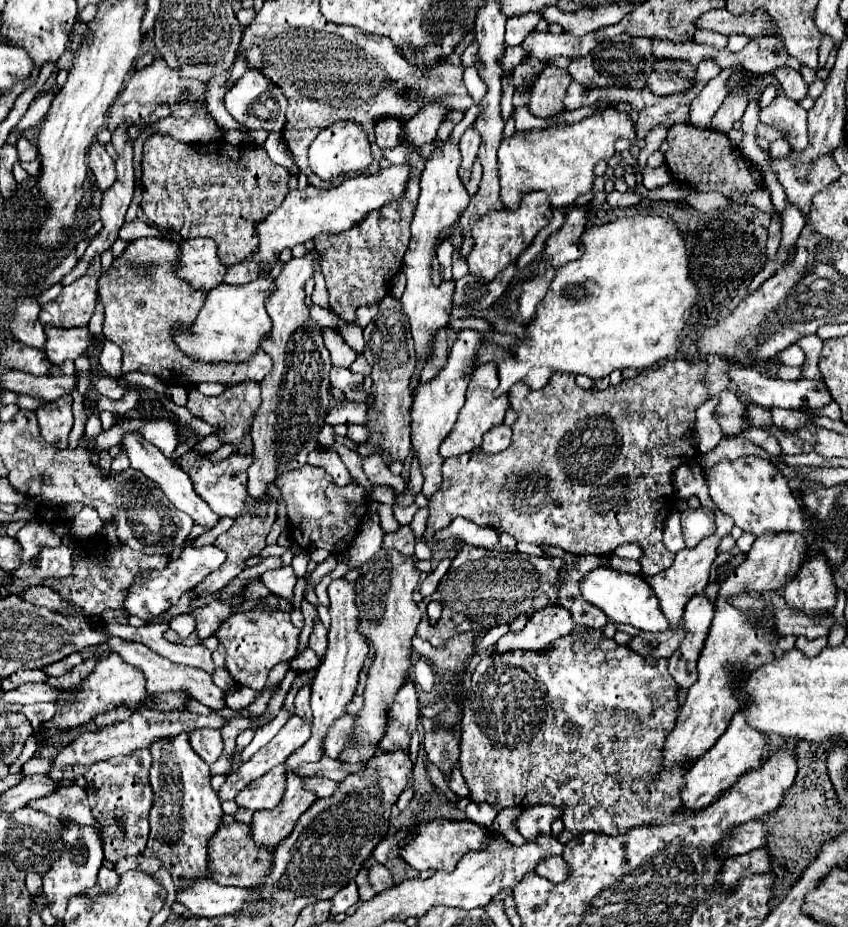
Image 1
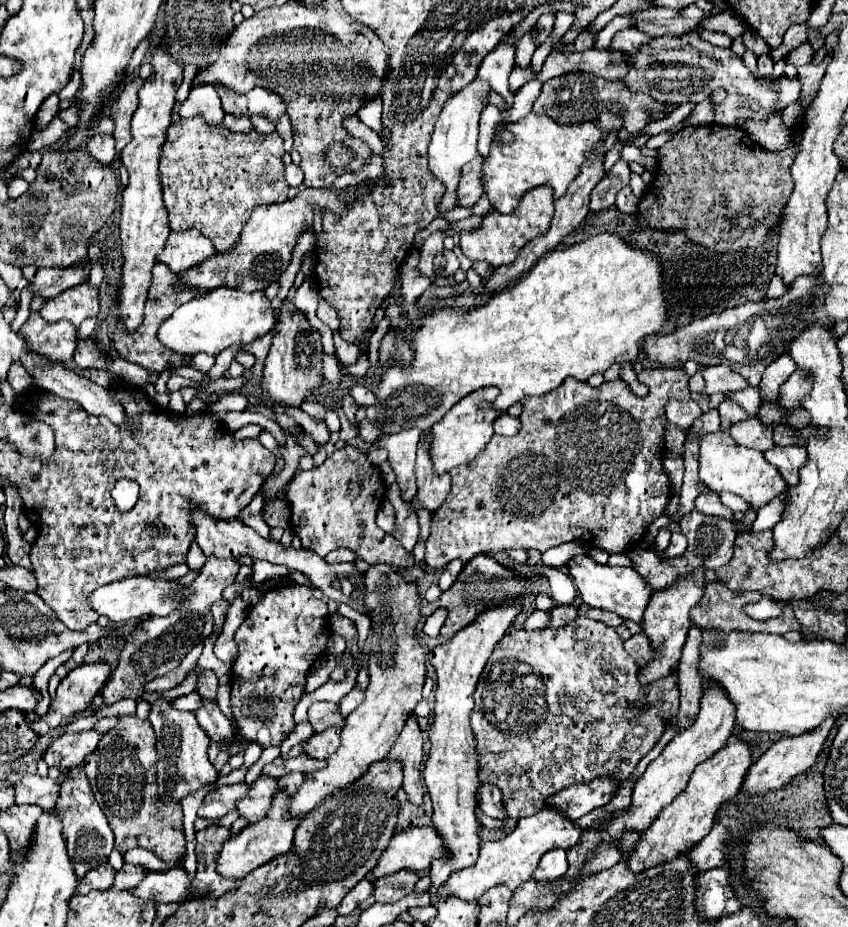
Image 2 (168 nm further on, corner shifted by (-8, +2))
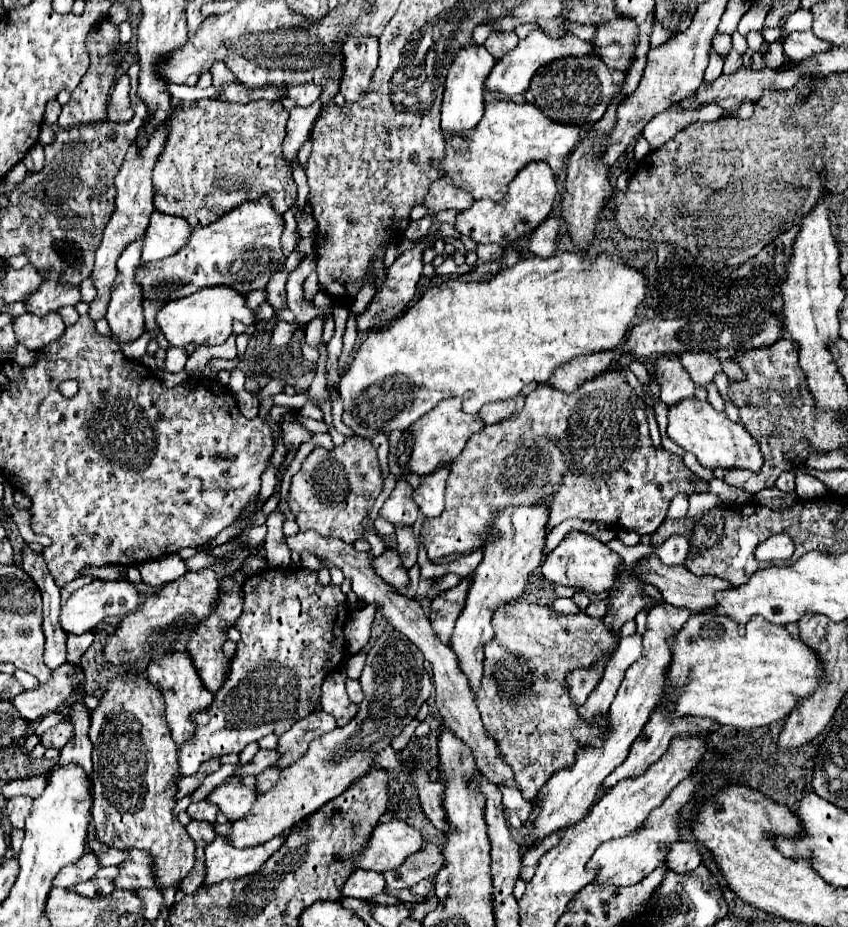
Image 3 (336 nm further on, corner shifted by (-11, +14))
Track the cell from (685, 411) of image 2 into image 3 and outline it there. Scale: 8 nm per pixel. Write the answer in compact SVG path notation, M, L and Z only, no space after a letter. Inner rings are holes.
M657 358L655 376L661 384L661 400L667 406L694 397L695 384L683 370L679 358Z

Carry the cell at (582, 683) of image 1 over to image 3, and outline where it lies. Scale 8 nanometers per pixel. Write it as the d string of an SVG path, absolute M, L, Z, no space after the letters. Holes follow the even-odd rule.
M511 602L497 608L497 614L493 616L493 626L495 638L485 646L485 670L475 702L487 734L497 742L501 758L511 766L523 798L531 802L537 790L555 772L571 768L575 764L575 756L581 748L599 748L601 742L609 736L607 714L599 714L591 722L585 720L571 700L565 678L573 668L589 668L591 664L597 664L601 656L613 652L619 638L611 628L605 626L603 618L593 618L583 610L577 614L557 614L547 606L527 602Z

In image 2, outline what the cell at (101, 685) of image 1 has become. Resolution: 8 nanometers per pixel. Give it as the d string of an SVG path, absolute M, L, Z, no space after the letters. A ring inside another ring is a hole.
M100 662L100 664L82 664L82 666L76 666L66 678L62 678L62 682L60 682L60 686L58 686L58 690L56 690L56 696L52 698L52 704L50 704L48 712L46 712L40 720L36 720L36 722L32 722L32 720L26 718L26 724L28 724L36 734L40 734L40 736L42 736L42 734L48 734L48 732L52 732L52 730L62 728L64 724L68 724L70 720L74 720L78 714L82 714L82 712L88 708L88 704L90 704L90 700L94 698L94 694L98 694L98 692L104 688L104 684L108 682L108 676L110 676L110 666L104 664L104 662Z

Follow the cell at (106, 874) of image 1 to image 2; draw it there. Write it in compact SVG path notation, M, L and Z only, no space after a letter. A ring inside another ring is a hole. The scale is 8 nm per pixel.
M110 864L98 866L94 870L88 870L86 872L86 878L80 880L76 892L78 894L88 894L90 890L108 890L112 886L114 874L116 874L116 870Z

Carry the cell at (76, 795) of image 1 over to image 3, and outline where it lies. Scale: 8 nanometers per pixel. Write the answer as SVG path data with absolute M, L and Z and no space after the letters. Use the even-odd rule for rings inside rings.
M51 770L39 772L35 776L23 778L23 780L13 780L13 782L9 782L9 784L5 784L1 788L1 794L5 798L13 798L13 796L31 796L31 798L37 798L37 796L41 796L45 786L49 784L49 772Z

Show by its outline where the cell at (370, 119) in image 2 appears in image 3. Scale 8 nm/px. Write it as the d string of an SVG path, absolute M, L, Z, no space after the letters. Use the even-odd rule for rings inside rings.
M349 36L345 42L345 78L341 82L341 94L347 102L359 102L371 86L373 72L377 68L379 50L377 38Z

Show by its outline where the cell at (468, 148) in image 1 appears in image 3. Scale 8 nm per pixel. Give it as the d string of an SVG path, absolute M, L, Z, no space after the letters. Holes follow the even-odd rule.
M439 178L433 182L429 190L429 198L425 198L425 206L433 212L447 210L447 208L457 208L465 210L473 204L473 196L467 190L461 190L451 182L451 178Z

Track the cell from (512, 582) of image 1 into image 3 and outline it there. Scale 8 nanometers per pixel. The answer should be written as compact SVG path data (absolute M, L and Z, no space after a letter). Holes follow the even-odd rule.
M465 576L465 578L461 578L461 582L455 588L437 594L431 600L429 620L431 620L431 626L437 634L437 638L445 644L449 644L449 638L455 628L455 620L465 606L465 598L467 598L469 588L471 588L471 580Z

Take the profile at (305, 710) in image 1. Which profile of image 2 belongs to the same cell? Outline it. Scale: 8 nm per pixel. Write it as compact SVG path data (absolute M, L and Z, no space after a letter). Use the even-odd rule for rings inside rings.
M314 702L308 710L308 716L310 716L310 722L316 732L322 732L330 726L342 728L346 722L346 718L340 714L338 704L334 704L334 702Z

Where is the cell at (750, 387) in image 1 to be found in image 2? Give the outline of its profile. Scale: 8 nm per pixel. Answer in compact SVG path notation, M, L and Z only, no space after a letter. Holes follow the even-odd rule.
M706 366L702 370L702 376L706 380L706 388L702 392L704 398L710 398L716 392L728 394L728 392L736 392L736 390L748 388L746 378L742 378L740 374L736 374L728 366Z

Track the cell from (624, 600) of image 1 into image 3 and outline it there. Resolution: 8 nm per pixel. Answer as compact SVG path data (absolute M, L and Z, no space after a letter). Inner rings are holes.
M569 532L559 542L559 546L547 554L547 558L541 566L541 574L547 580L551 580L553 584L573 586L573 588L601 594L601 592L611 592L615 588L623 566L625 566L623 558L619 554L611 552L603 542L595 540L593 536L589 536L585 532Z

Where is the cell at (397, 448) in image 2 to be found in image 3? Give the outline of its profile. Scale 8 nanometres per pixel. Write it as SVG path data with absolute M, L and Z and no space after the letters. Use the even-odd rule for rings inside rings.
M405 442L405 452L397 460L399 470L401 470L401 478L397 480L395 490L391 492L391 496L387 498L387 502L381 508L381 516L385 520L389 520L391 524L413 526L415 520L417 520L417 516L419 516L419 508L413 502L413 498L411 498L413 488L407 482L407 478L411 476L411 472L405 470L407 468L407 462L409 462L409 456L411 456L411 446L409 446L409 442Z

